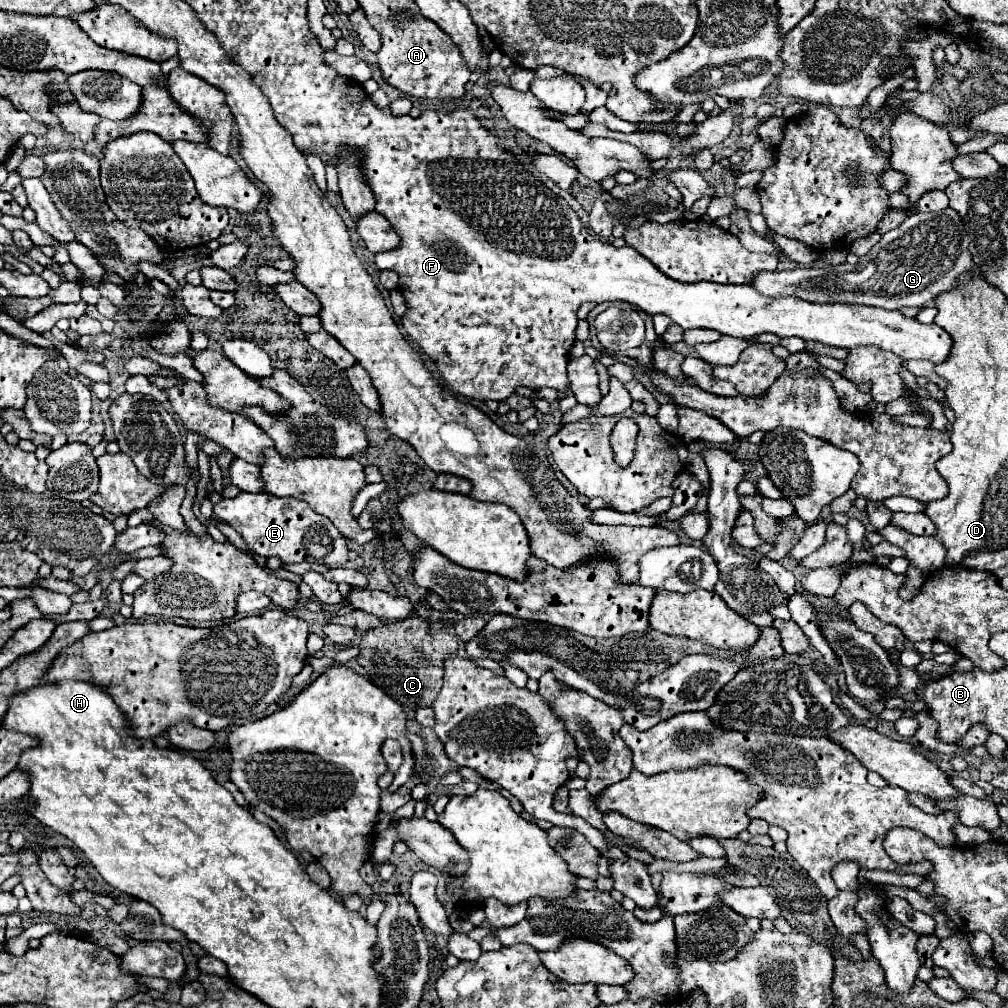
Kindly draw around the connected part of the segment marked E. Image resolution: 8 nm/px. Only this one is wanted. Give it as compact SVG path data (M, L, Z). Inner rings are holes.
M239 492L235 498L223 498L215 504L215 516L229 526L233 526L247 546L263 556L279 556L285 564L295 562L319 562L329 568L341 568L347 564L347 538L339 534L335 524L315 512L307 502L297 498L279 498L271 494L251 494Z

